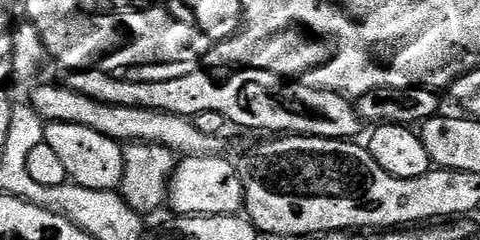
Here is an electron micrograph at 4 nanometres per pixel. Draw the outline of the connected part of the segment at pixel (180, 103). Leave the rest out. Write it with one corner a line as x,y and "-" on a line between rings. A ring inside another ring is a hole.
255,67
222,70
226,71
195,69
185,77
175,77
172,81
140,83
97,69
67,70
64,86
92,101
102,101
104,105
125,105
128,109
152,109
187,117
200,113
220,113
226,118
227,124
234,126
235,123
250,131
266,131
262,133
353,140
364,130
362,116
356,113
354,103
347,96
334,91
312,89
296,79

